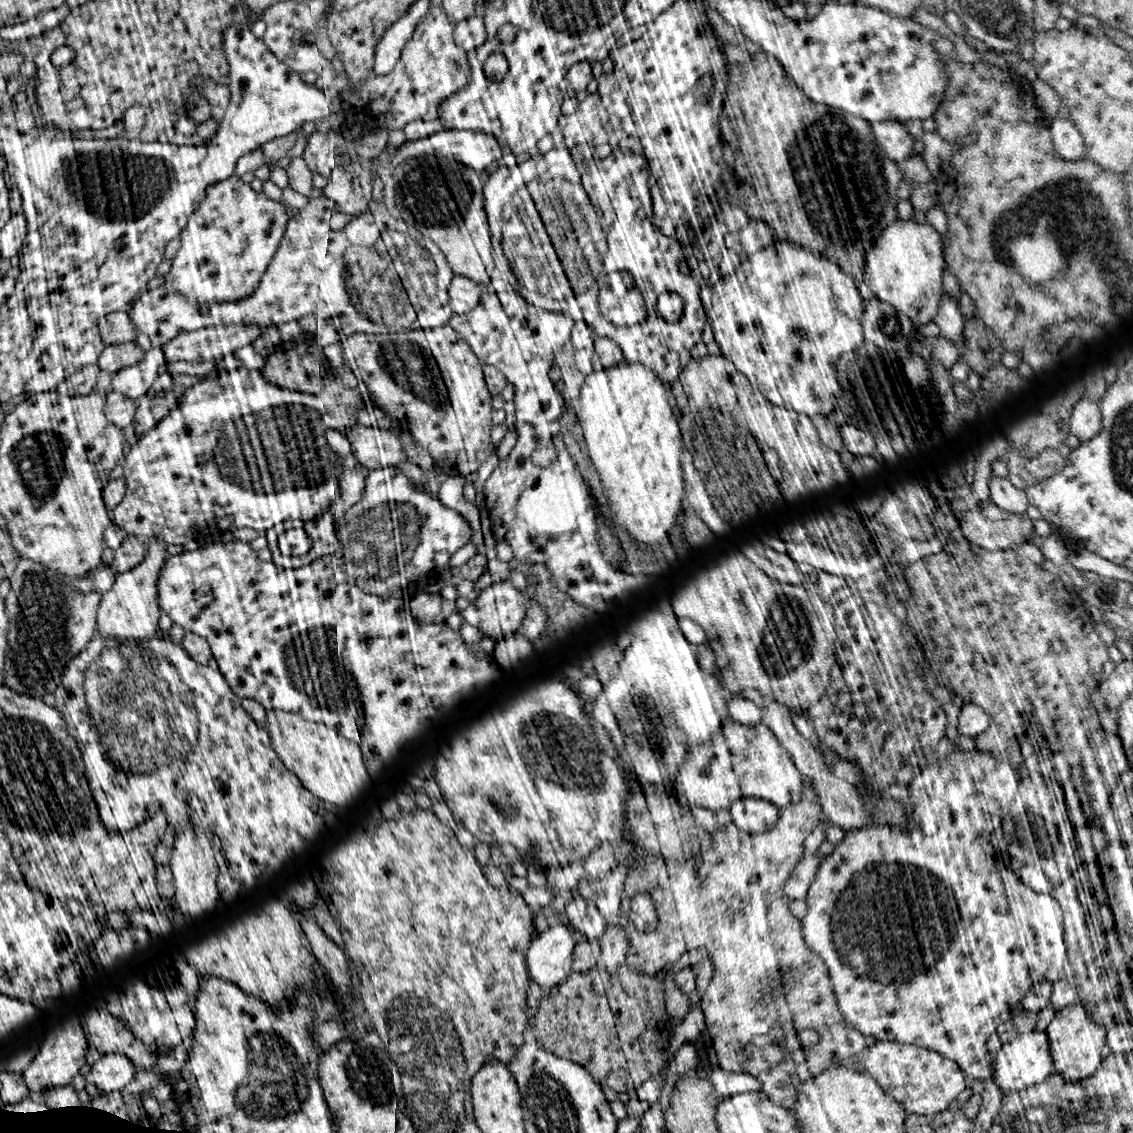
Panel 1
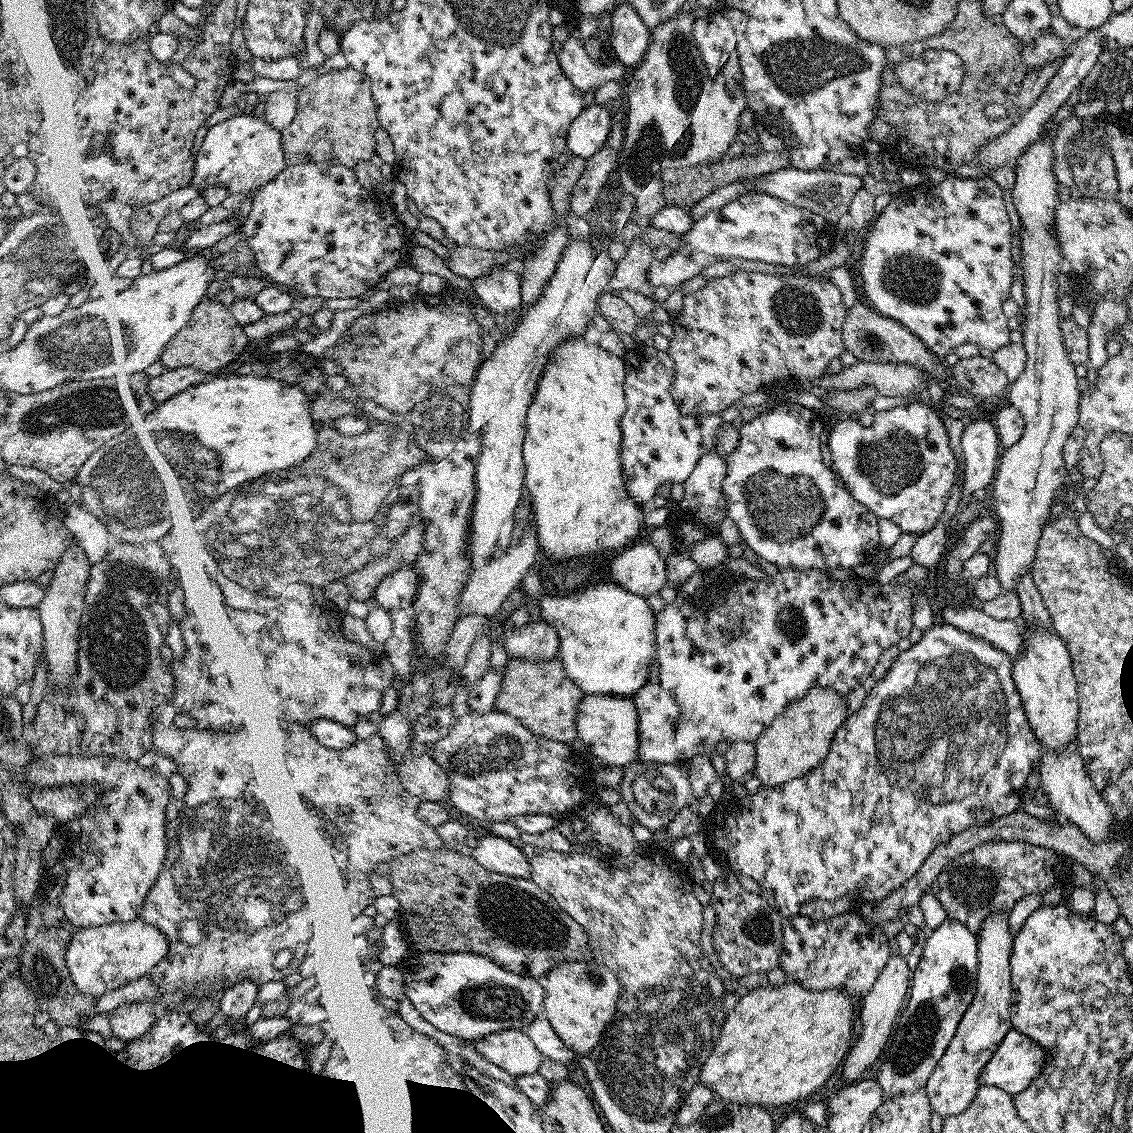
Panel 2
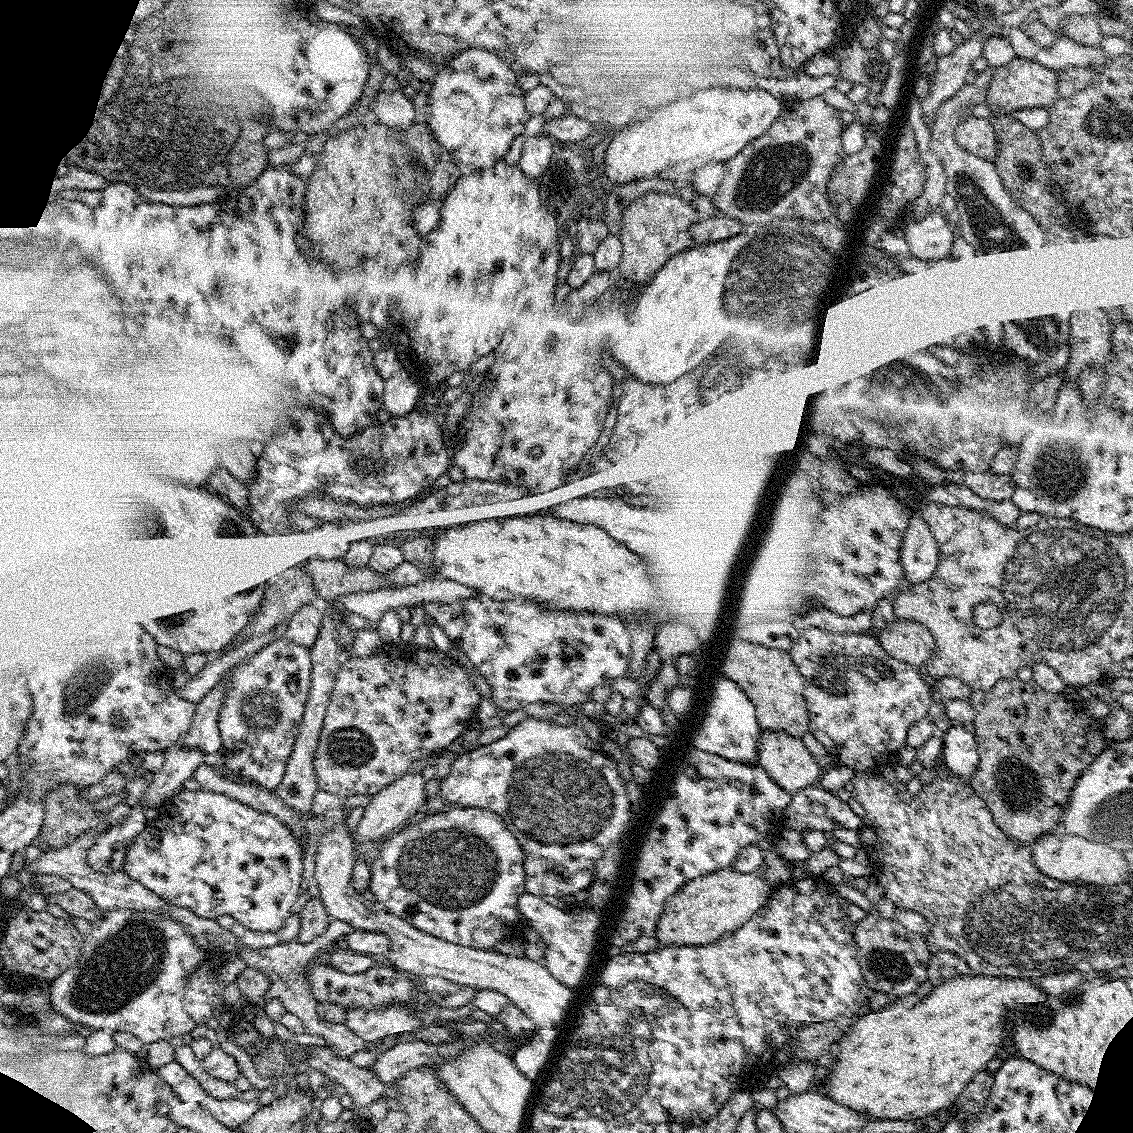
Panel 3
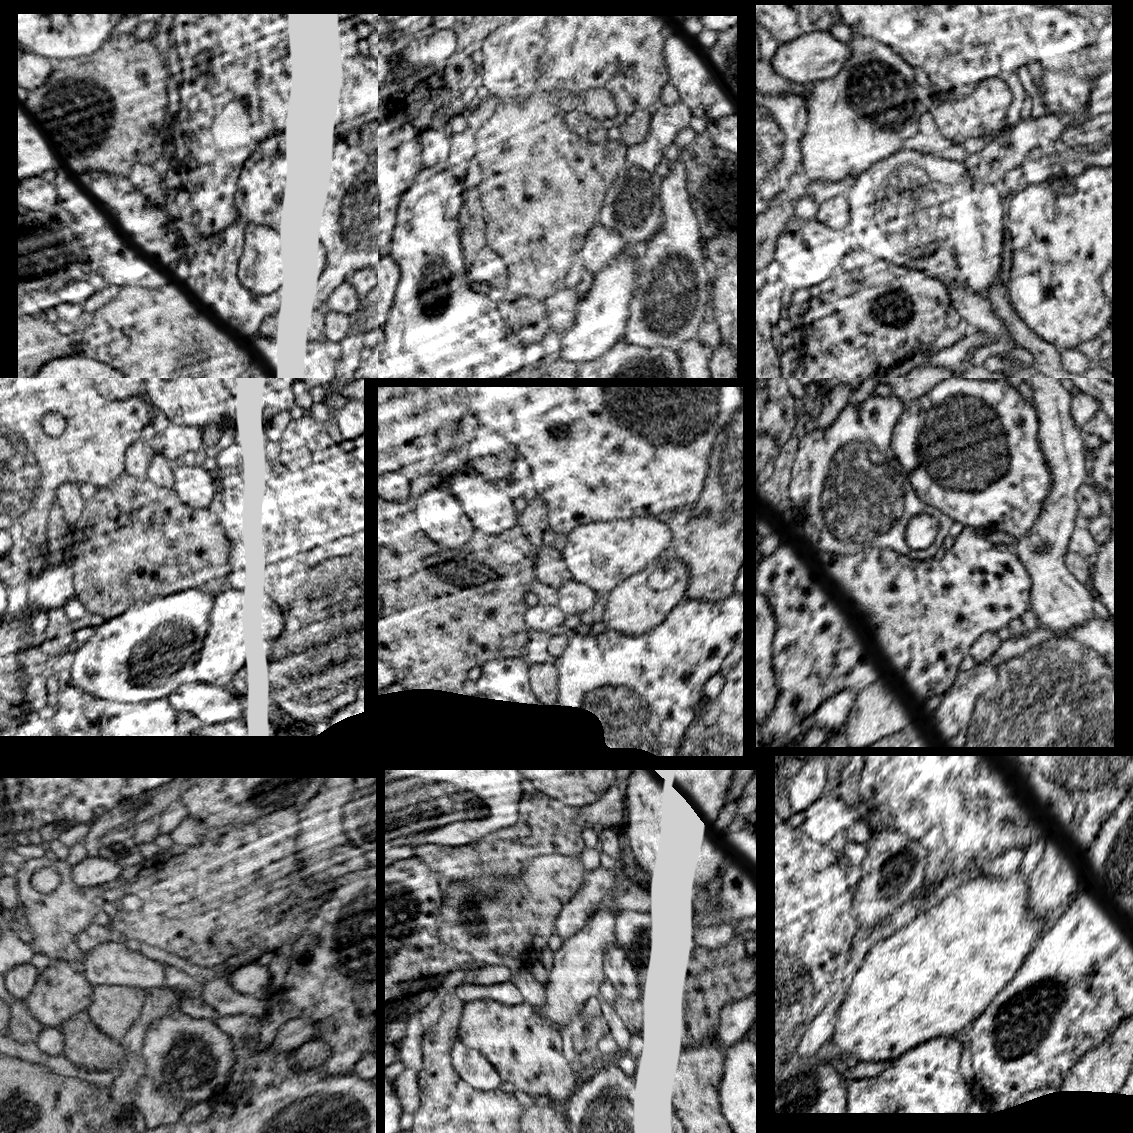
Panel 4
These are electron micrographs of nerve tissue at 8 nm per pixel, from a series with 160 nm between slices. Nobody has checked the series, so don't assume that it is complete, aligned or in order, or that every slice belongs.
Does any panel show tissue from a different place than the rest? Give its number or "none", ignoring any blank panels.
none

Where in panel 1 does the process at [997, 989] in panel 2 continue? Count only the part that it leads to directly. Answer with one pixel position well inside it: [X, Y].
[64, 1044]

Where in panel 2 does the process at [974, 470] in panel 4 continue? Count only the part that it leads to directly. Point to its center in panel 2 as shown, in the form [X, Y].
[903, 471]

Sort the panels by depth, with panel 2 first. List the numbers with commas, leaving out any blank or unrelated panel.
2, 3, 4, 1

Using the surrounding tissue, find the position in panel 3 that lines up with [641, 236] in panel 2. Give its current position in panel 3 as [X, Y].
[341, 580]

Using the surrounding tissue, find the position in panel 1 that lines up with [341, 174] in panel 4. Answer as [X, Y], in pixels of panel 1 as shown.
[593, 212]

